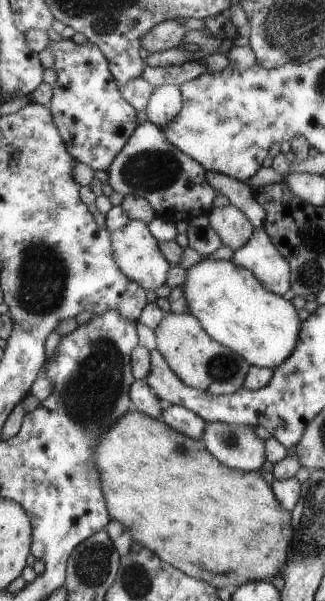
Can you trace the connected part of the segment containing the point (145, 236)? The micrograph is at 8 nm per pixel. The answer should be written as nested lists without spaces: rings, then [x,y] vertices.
[[[129,220],[120,230],[112,232],[112,246],[116,266],[124,271],[134,282],[140,283],[144,290],[156,290],[167,282],[171,264],[162,256],[160,243],[152,236],[148,224],[139,220]]]

